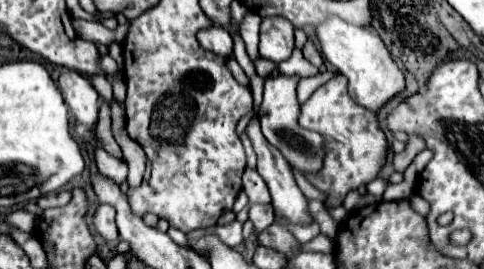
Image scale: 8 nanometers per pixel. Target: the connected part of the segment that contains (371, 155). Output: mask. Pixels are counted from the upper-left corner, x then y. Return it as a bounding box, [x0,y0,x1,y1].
[298,75,388,207]

